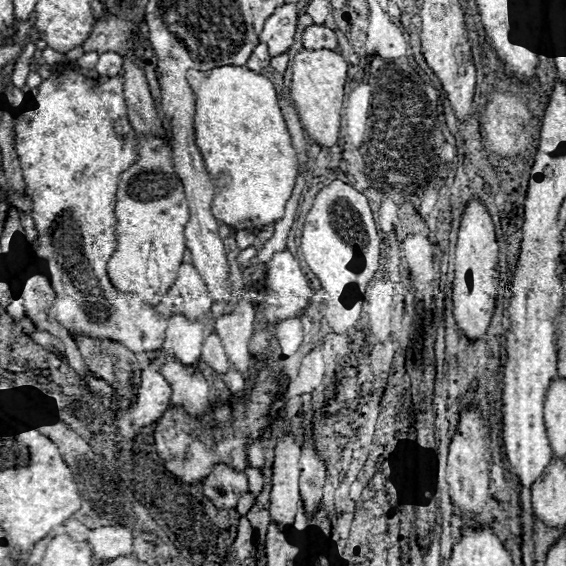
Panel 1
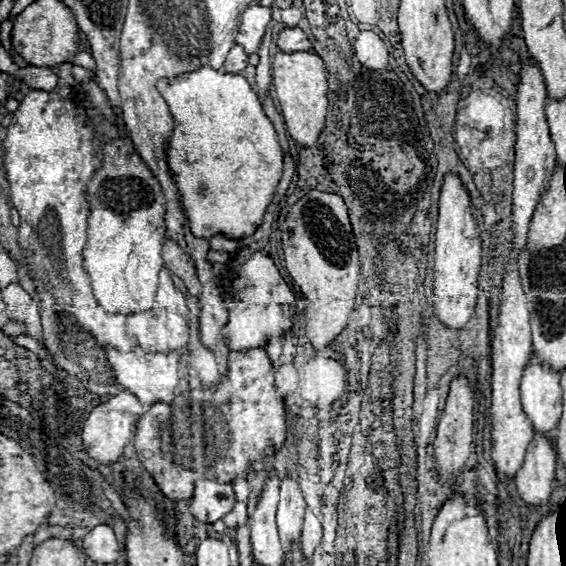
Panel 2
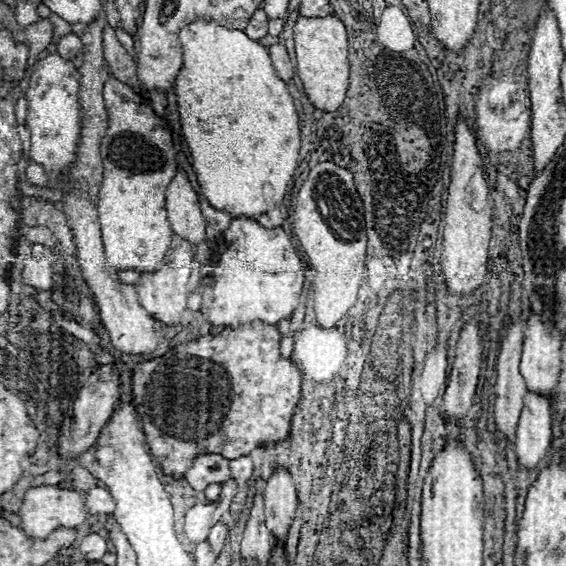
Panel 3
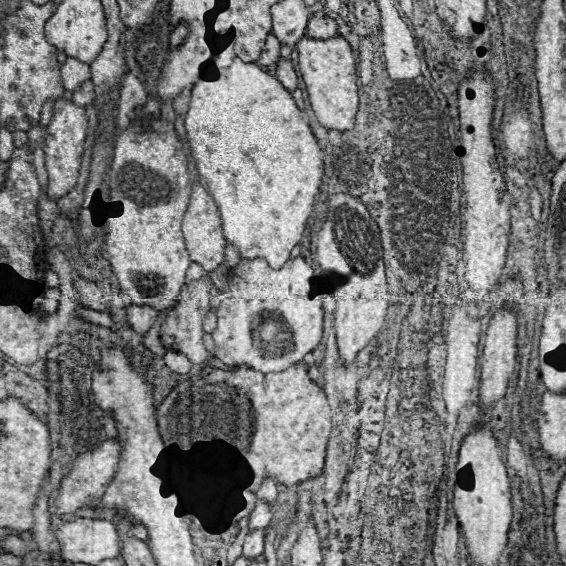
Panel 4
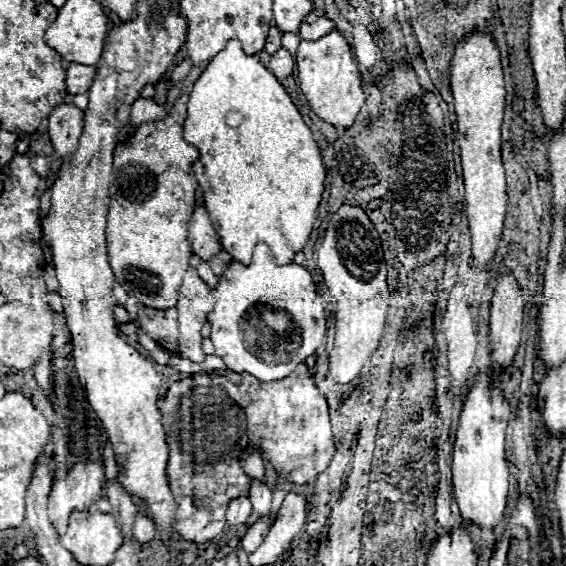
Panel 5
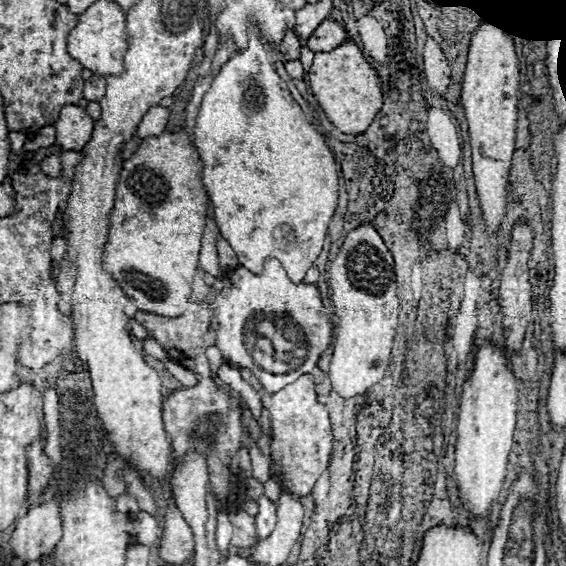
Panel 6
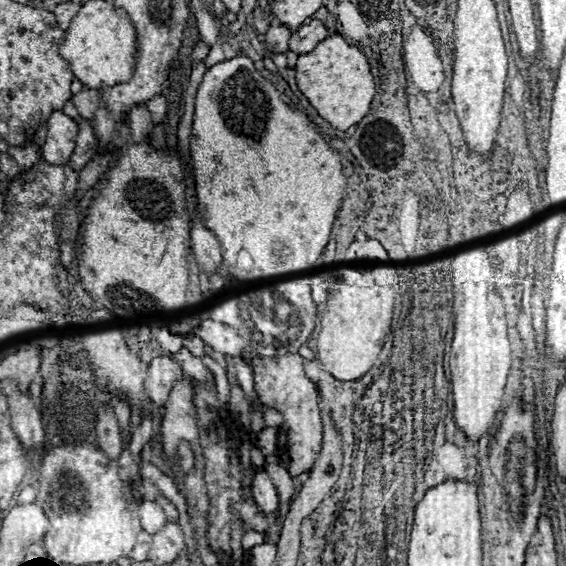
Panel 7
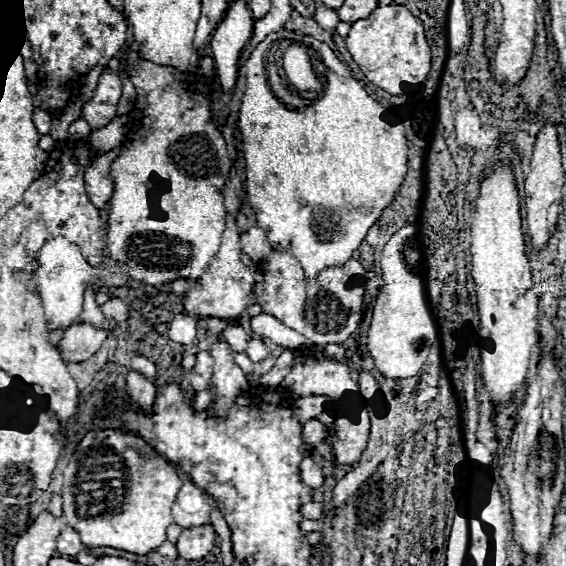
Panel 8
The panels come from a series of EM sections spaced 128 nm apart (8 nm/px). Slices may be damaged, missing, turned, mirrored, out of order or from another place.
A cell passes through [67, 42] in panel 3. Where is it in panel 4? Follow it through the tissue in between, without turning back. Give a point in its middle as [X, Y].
[85, 96]

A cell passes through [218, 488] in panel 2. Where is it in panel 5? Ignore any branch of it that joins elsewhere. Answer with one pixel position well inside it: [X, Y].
[239, 510]

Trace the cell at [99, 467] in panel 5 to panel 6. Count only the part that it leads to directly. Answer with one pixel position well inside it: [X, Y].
[37, 535]

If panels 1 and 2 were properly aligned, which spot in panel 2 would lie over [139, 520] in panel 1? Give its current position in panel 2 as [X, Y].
[122, 528]

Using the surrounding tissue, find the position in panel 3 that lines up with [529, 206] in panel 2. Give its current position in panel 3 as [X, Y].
[541, 192]

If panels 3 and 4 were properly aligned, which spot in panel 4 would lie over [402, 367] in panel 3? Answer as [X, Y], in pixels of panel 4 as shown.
[426, 390]

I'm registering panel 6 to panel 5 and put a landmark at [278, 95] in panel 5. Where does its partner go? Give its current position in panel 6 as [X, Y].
[292, 104]

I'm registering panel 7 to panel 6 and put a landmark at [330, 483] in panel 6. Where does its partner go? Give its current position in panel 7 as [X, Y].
[327, 461]

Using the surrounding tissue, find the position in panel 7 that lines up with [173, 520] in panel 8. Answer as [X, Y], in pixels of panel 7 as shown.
[139, 534]

